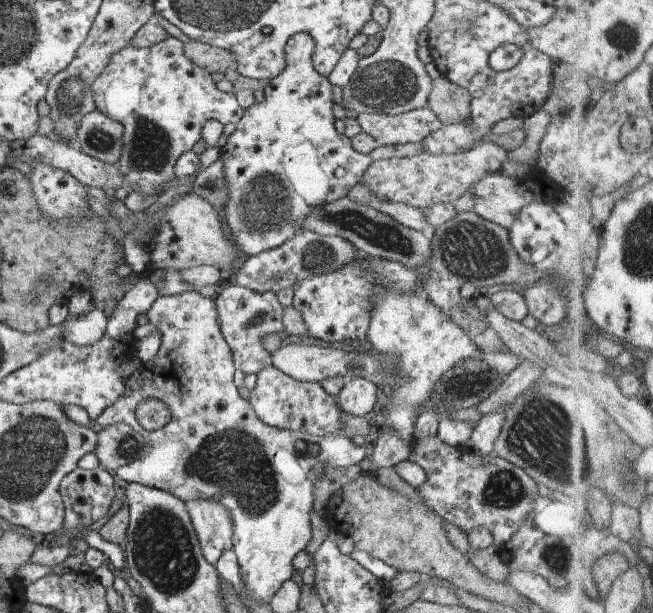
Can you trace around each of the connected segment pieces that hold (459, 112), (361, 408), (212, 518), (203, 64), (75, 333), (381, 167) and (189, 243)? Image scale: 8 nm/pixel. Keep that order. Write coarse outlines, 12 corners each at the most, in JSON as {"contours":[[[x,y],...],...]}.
{"contours":[[[447,76],[432,80],[427,106],[444,123],[468,116],[470,93]],[[355,375],[336,396],[350,416],[364,417],[377,402],[375,381]],[[184,501],[202,553],[215,566],[233,548],[222,502]],[[204,42],[184,44],[184,54],[210,74],[236,69],[234,52]],[[102,308],[66,320],[62,338],[94,345],[106,333]],[[504,147],[372,161],[378,200],[422,211],[498,171]],[[187,193],[160,218],[158,268],[210,265],[225,275],[245,257],[218,212]]]}

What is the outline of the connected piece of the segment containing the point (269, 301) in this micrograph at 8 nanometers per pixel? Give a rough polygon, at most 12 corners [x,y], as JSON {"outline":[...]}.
{"outline":[[223,283],[214,300],[235,369],[271,366],[266,334],[285,330],[271,292]]}

